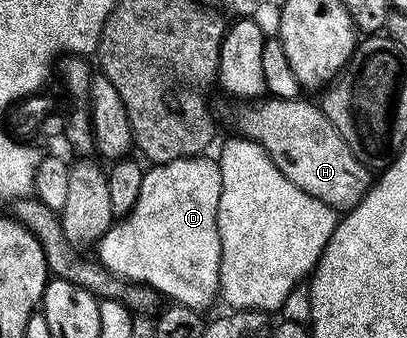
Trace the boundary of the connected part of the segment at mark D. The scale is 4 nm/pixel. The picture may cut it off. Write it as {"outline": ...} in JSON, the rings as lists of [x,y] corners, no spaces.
{"outline":[[[208,157],[179,158],[178,160],[149,165],[144,171],[142,192],[138,192],[138,200],[134,204],[134,208],[129,214],[113,221],[112,227],[100,237],[98,243],[98,249],[100,249],[98,262],[107,273],[125,278],[127,282],[139,282],[141,286],[149,286],[157,295],[165,294],[168,300],[173,303],[201,312],[207,311],[207,306],[220,294],[220,257],[222,256],[220,237],[218,236],[218,200],[222,196],[222,172],[219,161],[215,157]]]}

